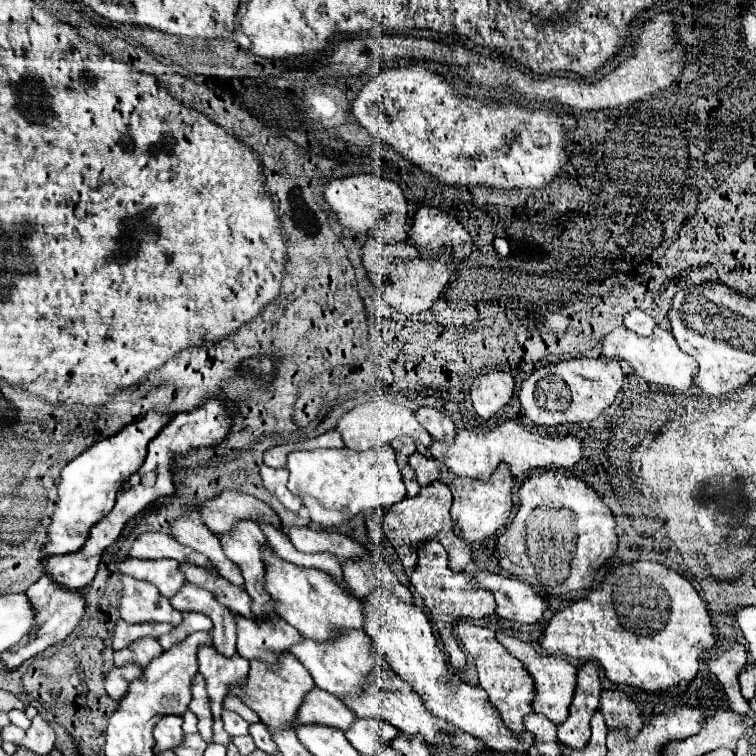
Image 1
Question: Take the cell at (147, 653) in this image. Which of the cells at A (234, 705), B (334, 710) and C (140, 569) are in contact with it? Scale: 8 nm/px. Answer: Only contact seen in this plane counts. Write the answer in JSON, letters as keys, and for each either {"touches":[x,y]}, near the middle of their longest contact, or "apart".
{"A":"apart","B":"apart","C":"apart"}

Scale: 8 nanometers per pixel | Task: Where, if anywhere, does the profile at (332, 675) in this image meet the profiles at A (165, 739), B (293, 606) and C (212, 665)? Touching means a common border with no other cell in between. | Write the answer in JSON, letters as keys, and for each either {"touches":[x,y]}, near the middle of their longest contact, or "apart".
{"A":"apart","B":{"touches":[332,636]},"C":"apart"}

